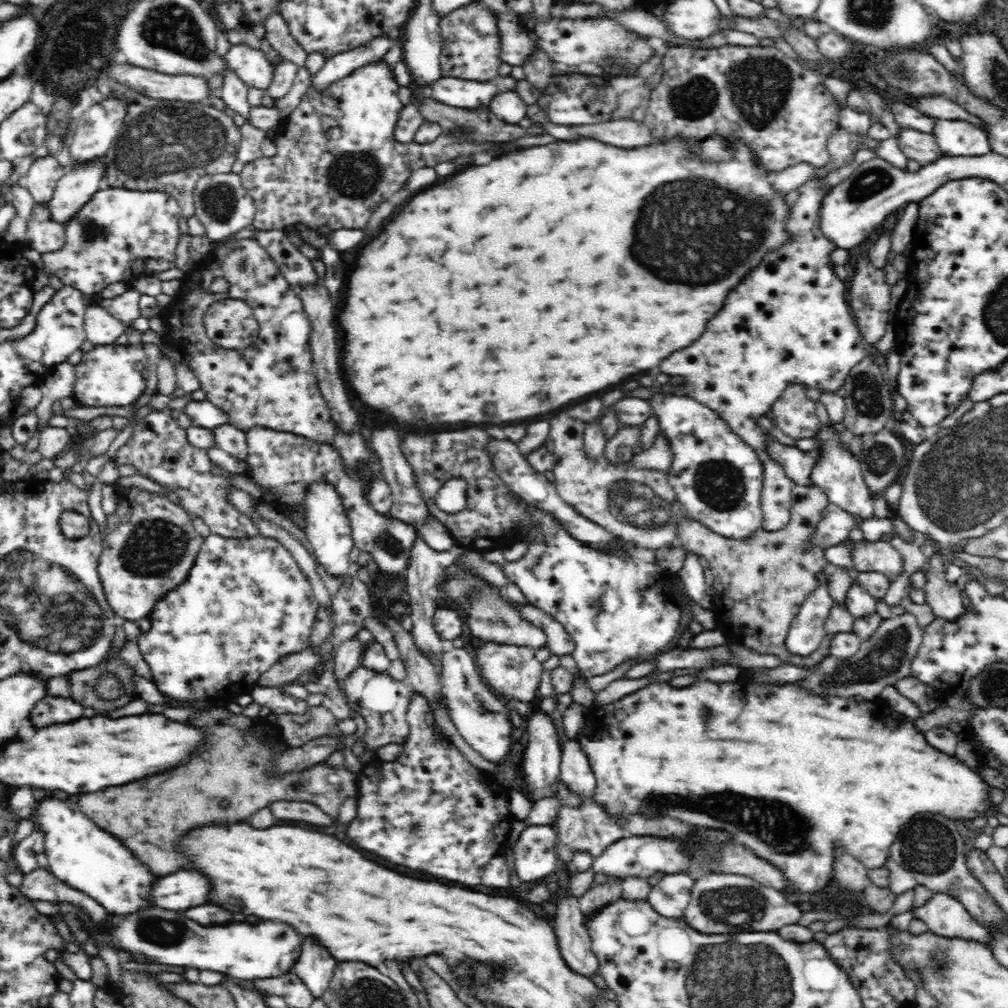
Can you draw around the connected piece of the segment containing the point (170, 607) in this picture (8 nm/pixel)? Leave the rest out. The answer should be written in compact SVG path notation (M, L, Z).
M211 533L210 536L204 538L195 561L189 568L184 580L154 601L147 616L147 619L150 620L150 630L146 630L146 632L141 630L137 645L147 668L150 670L152 682L171 706L182 707L182 704L206 702L208 704L218 703L219 705L219 699L225 694L250 695L264 672L274 668L284 656L299 653L308 647L319 605L314 596L313 584L310 583L309 576L306 575L304 569L298 565L298 561L294 559L292 553L281 541L274 537L264 536L262 533L243 538L225 537Z

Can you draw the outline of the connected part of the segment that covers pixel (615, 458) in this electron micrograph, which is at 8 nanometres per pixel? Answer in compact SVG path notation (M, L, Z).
M625 424L620 427L612 438L607 439L603 455L616 465L631 460L635 456L632 448L639 442L642 428L643 425L640 424Z

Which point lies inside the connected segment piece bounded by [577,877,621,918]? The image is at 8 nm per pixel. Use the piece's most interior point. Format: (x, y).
(601, 895)

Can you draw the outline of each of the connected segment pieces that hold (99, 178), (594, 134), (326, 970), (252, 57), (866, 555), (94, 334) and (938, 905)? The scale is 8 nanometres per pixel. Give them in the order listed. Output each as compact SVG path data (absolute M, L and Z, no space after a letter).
M100 159L69 168L57 183L52 201L47 205L51 220L62 226L70 223L92 196L104 187L105 176L105 167Z
M624 118L618 122L602 122L602 124L572 124L572 130L580 136L596 138L606 144L614 144L618 148L636 148L654 142L645 124Z
M306 940L302 944L302 952L294 964L294 970L316 999L328 990L336 964L338 962L330 956L330 952L326 952L326 948L322 948L318 942Z
M243 44L231 45L224 60L249 87L266 90L274 80L274 64L260 49Z
M846 540L853 567L857 571L884 572L892 581L902 573L902 556L888 540L862 542Z
M89 305L84 316L85 335L94 345L112 344L124 334L126 327L102 305Z
M934 892L922 906L912 905L909 910L914 918L925 922L930 932L944 938L959 937L987 944L986 927L980 925L961 902L947 894Z

